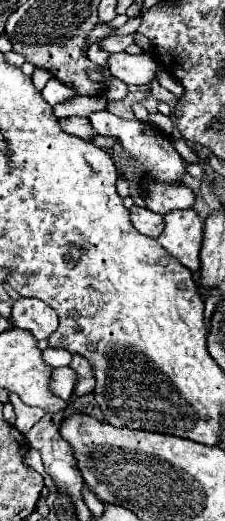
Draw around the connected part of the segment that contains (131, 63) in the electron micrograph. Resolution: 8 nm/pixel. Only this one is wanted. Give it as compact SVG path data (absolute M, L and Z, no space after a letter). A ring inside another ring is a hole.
M119 52L109 56L109 72L123 80L125 84L149 84L155 80L159 70L159 60L151 52L143 52L139 56Z

